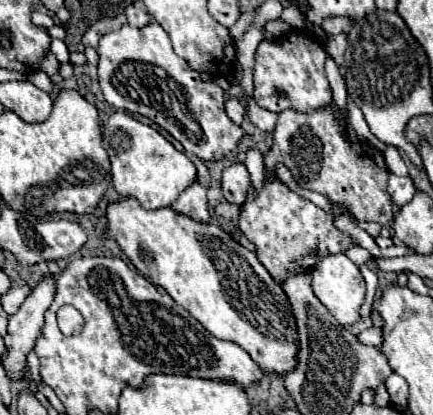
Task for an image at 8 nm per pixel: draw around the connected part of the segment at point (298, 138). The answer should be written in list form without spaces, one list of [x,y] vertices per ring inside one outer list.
[[[334,103],[310,115],[298,111],[282,111],[278,115],[272,145],[264,157],[268,181],[276,181],[276,163],[282,163],[290,169],[298,187],[322,193],[330,203],[352,211],[358,221],[374,221],[386,225],[394,219],[390,195],[386,191],[388,169],[384,155],[368,143],[346,141]]]

